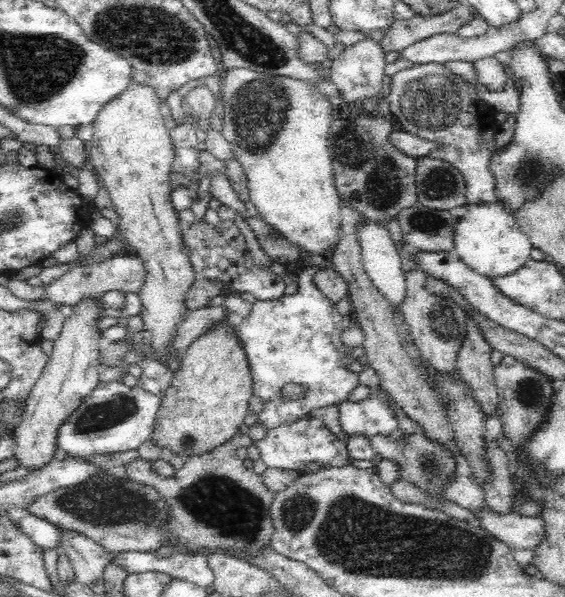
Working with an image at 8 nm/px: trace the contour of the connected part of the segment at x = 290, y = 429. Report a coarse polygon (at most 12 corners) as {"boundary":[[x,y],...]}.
{"boundary":[[312,416],[254,444],[267,469],[342,468],[345,442]]}

